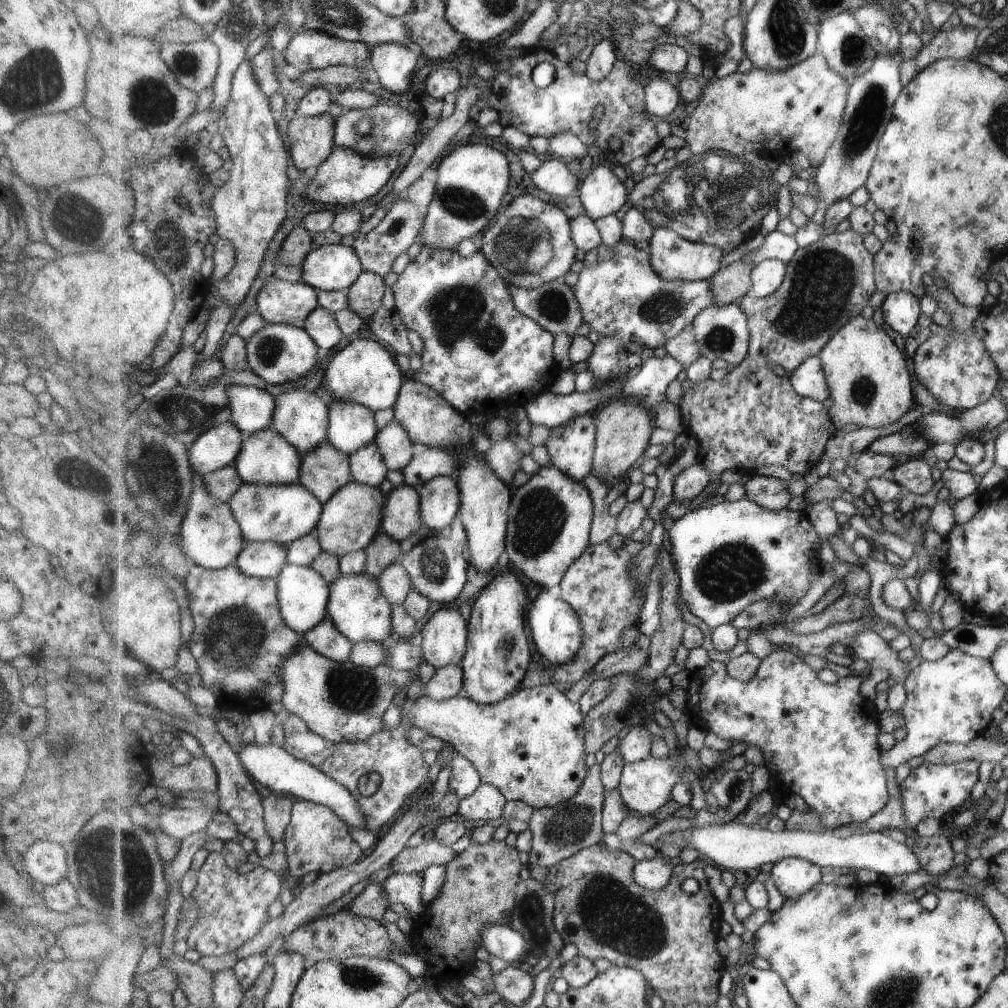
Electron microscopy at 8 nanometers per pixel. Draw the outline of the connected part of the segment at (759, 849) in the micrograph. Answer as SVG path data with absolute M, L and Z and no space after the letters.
M745 823L709 825L709 828L692 828L683 832L683 847L695 844L697 850L705 852L707 858L715 864L721 864L731 872L754 869L763 864L775 864L785 857L797 857L822 866L849 868L851 872L866 868L877 876L895 876L895 874L920 873L923 868L917 855L908 842L895 842L893 838L880 832L853 835L845 839L838 838L831 829L820 832L780 831L747 826Z

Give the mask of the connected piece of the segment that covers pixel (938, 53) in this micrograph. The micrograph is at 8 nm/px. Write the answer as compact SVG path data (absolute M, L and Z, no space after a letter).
M945 23L921 52L911 60L904 60L900 66L902 83L909 84L925 67L939 59L969 59L977 53L979 28L967 25L949 25Z

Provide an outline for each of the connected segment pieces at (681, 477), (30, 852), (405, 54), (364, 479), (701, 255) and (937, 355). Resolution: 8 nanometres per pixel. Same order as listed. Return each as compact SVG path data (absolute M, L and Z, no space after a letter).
M695 463L682 470L673 480L673 497L683 502L693 501L713 480L712 472L703 463Z
M35 841L20 858L31 880L46 887L66 878L66 852L62 845L49 841Z
M386 42L371 48L369 66L378 74L380 84L391 92L407 92L411 86L411 76L415 74L418 50L414 46Z
M373 443L350 454L351 472L354 480L388 491L387 472L390 468L385 464L379 447Z
M663 227L656 228L650 238L649 247L651 264L664 279L669 280L698 281L712 279L721 270L721 266L723 266L721 258L725 255L722 248L718 246L687 240L679 236L674 230Z
M949 327L948 331L953 332L951 337L933 335L918 348L912 358L912 371L919 384L925 385L944 407L971 410L995 397L1000 372L977 332L960 333L953 327Z

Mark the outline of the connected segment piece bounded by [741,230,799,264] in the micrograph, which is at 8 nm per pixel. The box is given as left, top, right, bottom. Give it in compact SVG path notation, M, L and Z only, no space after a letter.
M774 230L765 236L765 242L761 248L750 252L741 259L755 264L759 264L765 259L779 259L788 264L796 250L799 250L799 244L794 236L786 236Z

